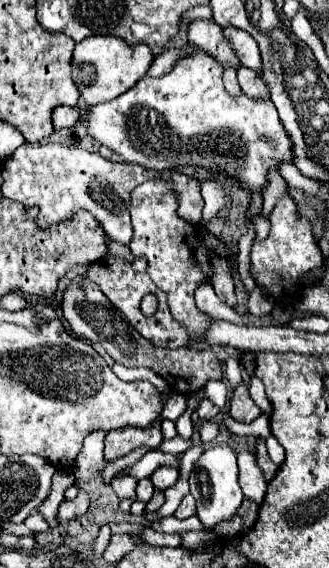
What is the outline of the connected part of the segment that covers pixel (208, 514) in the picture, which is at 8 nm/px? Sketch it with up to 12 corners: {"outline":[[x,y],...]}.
{"outline":[[208,448],[190,474],[206,530],[242,506],[236,452]]}

